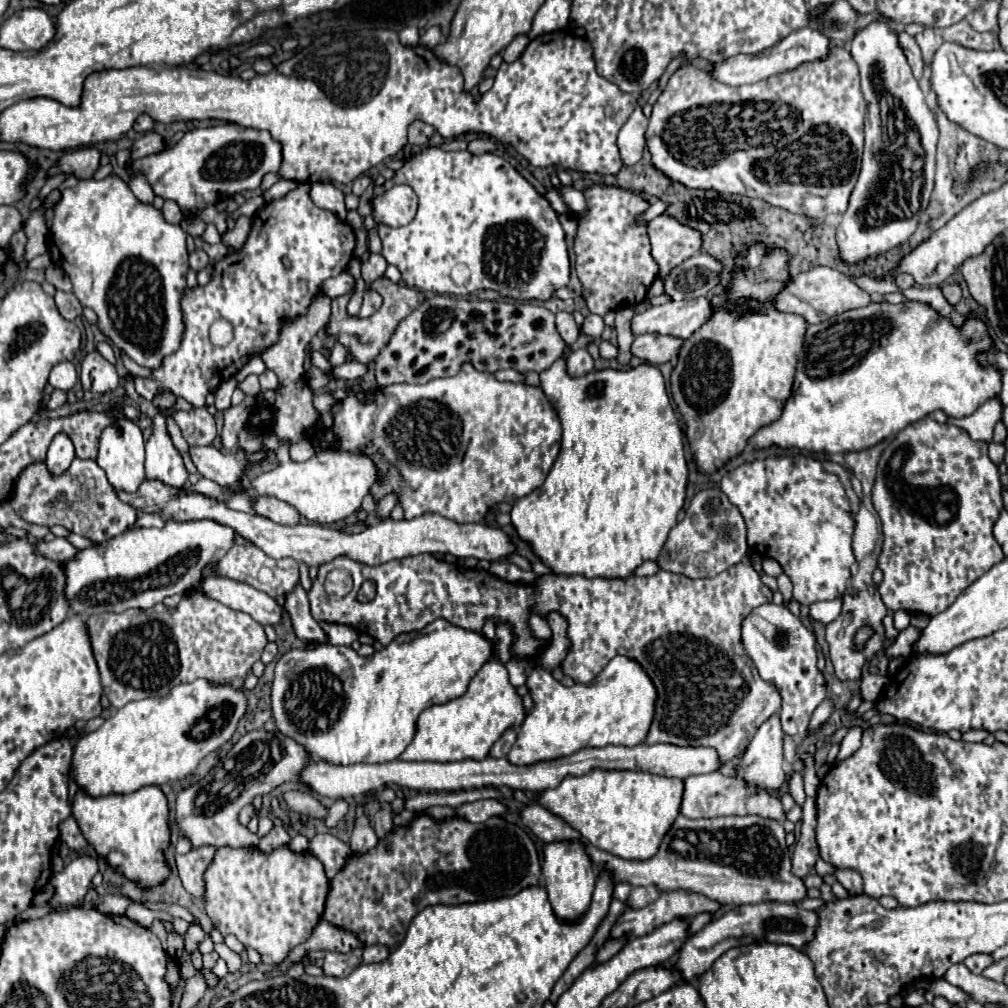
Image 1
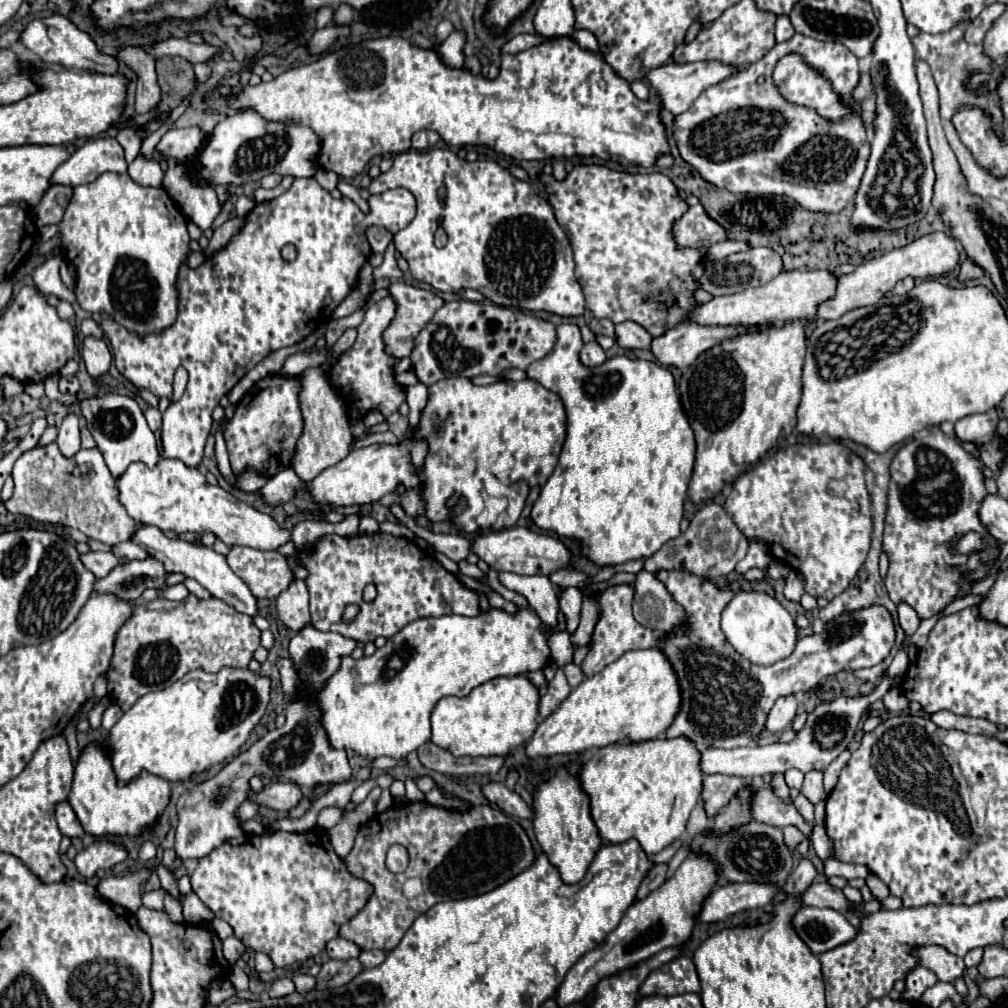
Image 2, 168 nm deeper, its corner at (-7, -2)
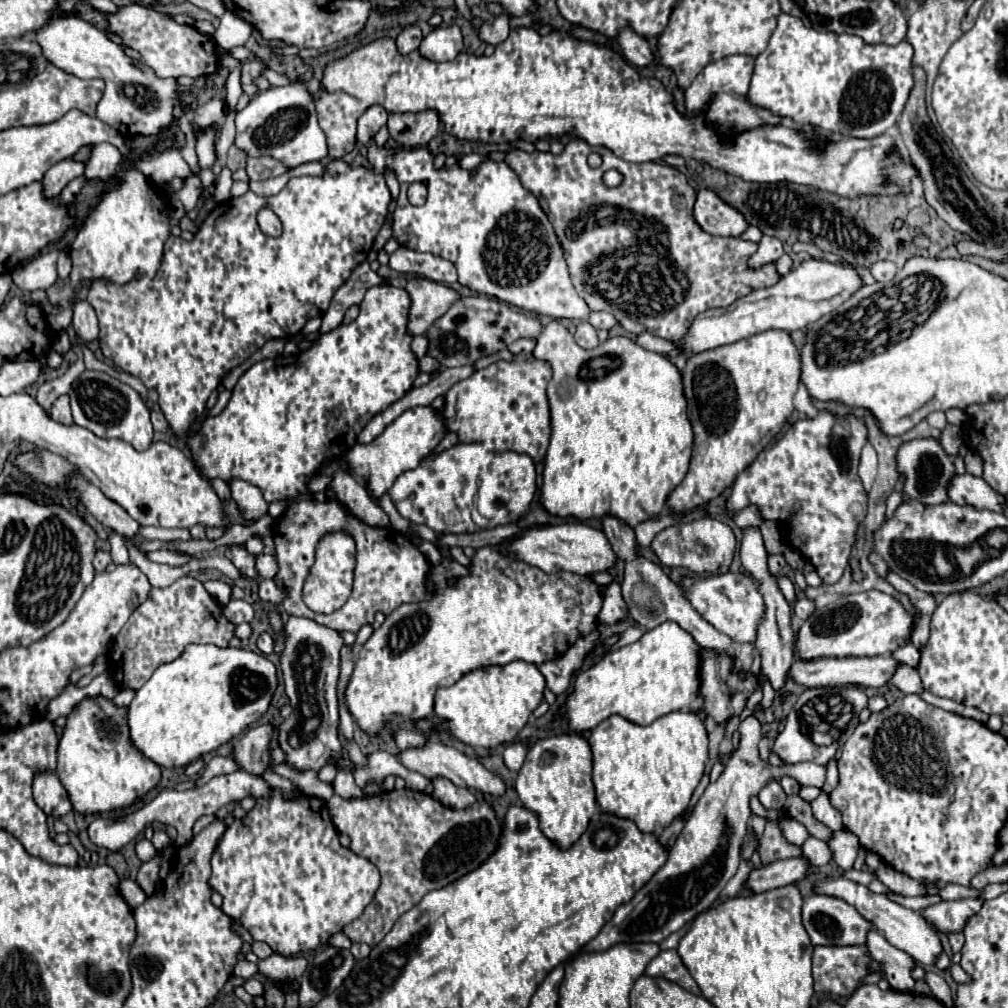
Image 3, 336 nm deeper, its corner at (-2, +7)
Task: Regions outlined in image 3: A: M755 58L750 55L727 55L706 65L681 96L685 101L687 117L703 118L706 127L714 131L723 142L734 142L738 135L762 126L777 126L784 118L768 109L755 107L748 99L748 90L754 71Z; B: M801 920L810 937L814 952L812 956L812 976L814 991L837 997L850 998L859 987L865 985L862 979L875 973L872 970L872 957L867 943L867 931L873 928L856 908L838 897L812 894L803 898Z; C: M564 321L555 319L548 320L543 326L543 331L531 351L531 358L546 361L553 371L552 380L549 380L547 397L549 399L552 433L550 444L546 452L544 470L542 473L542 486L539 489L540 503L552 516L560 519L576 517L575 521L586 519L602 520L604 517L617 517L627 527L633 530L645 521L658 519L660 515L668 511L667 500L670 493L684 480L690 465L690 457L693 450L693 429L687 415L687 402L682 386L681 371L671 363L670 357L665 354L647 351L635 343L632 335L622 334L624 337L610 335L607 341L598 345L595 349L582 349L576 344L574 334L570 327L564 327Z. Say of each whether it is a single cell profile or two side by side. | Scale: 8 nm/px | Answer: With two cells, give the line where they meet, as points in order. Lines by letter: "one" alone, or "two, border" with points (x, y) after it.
A: one
B: two, border (864, 944), (839, 945), (814, 946)
C: one

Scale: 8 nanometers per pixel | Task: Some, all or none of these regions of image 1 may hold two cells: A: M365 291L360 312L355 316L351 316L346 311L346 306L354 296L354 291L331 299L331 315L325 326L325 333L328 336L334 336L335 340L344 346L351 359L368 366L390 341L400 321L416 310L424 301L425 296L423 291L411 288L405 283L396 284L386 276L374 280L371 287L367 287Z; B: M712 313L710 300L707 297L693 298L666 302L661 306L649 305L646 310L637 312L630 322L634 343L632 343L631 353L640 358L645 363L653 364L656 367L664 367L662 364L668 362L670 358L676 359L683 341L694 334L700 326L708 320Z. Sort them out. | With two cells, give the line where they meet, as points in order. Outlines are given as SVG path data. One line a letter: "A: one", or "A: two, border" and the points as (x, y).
A: two, border (371, 286), (382, 299), (381, 304), (367, 317), (356, 315)
B: two, border (635, 336), (642, 333), (659, 333), (679, 337), (682, 341)

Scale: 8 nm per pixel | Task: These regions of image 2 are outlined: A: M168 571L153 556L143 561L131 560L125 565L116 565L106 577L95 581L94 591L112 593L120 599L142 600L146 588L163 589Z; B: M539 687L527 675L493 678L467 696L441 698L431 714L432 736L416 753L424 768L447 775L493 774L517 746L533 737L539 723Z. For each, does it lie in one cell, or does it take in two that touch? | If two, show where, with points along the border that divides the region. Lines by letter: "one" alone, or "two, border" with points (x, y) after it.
A: one
B: two, border (429, 741), (456, 756), (501, 755), (504, 758)

